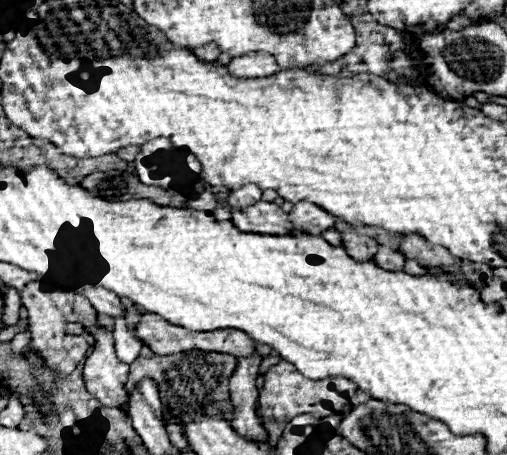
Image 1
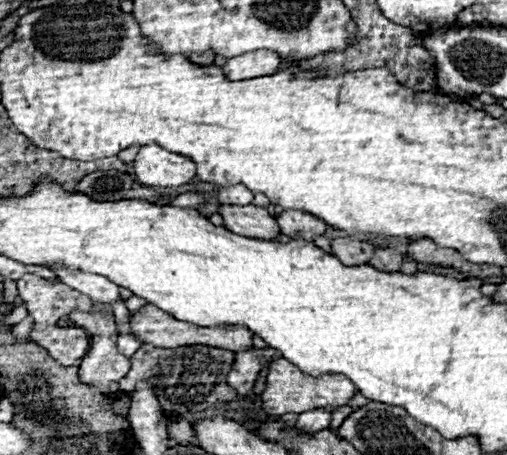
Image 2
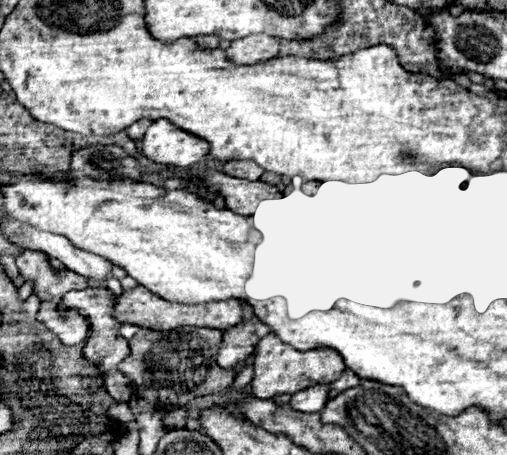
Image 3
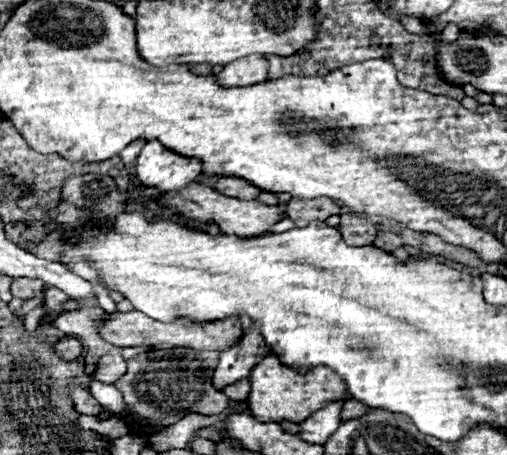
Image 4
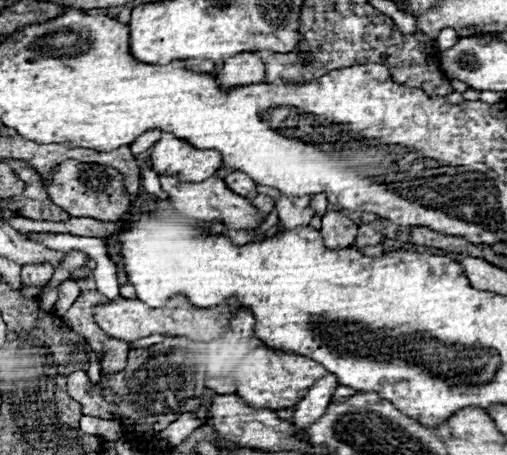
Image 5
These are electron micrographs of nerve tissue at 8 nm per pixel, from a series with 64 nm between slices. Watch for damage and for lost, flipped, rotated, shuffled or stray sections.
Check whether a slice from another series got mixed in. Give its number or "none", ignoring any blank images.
none

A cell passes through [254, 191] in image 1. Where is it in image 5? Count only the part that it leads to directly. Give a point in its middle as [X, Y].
[237, 182]

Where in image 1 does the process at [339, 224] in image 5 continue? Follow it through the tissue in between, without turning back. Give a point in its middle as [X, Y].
[359, 247]

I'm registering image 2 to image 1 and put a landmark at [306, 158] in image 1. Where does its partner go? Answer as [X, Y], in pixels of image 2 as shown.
[298, 163]

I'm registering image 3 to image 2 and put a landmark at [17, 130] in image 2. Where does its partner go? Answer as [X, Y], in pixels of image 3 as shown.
[19, 101]

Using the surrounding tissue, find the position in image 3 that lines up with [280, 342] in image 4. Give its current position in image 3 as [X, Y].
[276, 320]

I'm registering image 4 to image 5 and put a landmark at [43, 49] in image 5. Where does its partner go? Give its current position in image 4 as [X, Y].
[46, 30]

